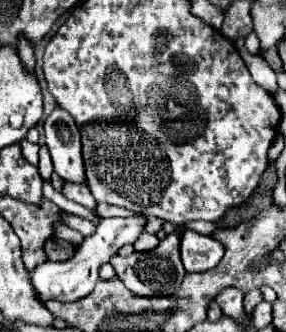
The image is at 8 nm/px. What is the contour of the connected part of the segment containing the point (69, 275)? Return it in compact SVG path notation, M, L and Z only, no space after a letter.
M143 217L101 219L99 225L97 225L95 235L87 237L77 247L77 253L69 261L61 261L61 263L47 261L47 263L39 265L39 269L35 269L31 273L31 283L33 283L33 289L37 293L37 299L41 303L47 303L51 299L63 301L63 303L73 303L73 301L79 301L79 299L87 297L91 293L91 289L95 287L95 283L99 281L99 267L103 263L107 263L109 257L115 255L123 245L133 243L139 237L139 233L143 231L143 225L145 225Z

